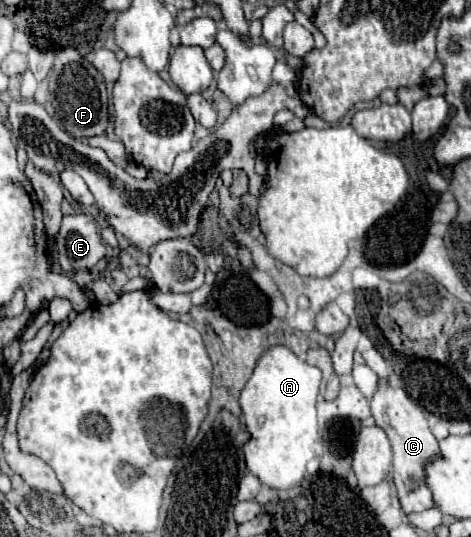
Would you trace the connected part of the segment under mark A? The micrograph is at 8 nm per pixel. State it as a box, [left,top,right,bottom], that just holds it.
[239,345,327,491]

